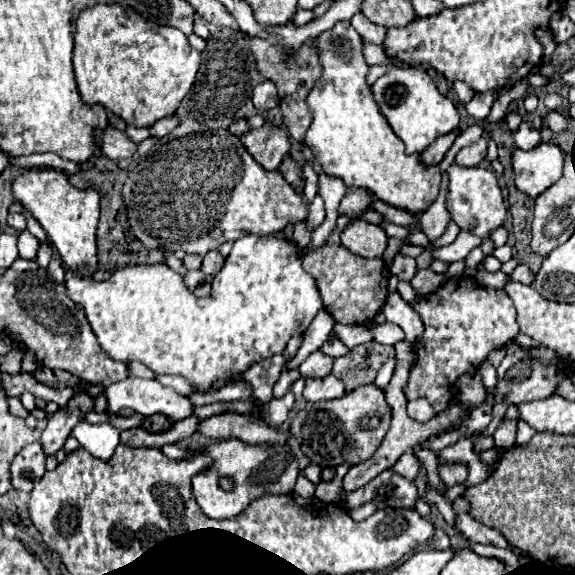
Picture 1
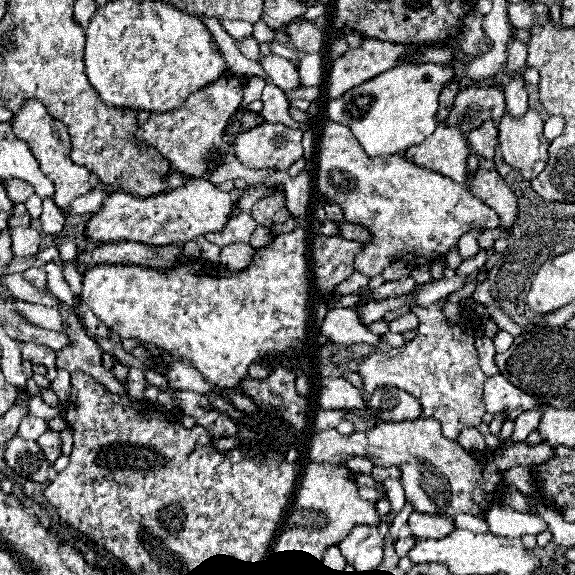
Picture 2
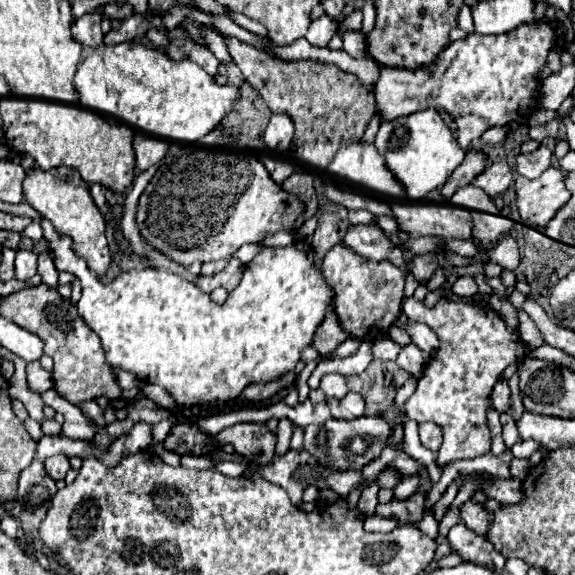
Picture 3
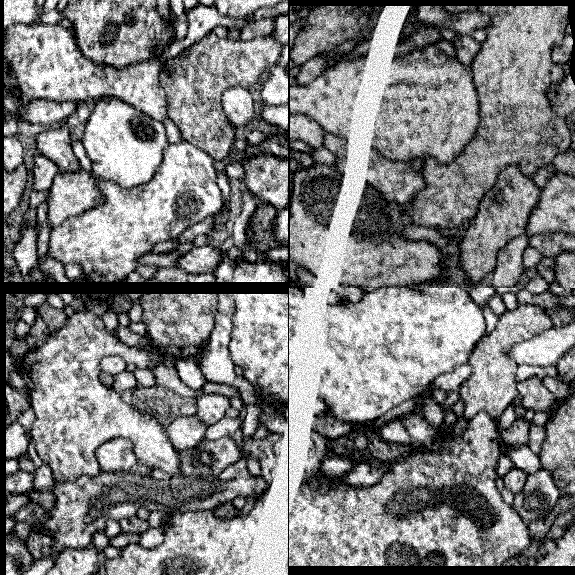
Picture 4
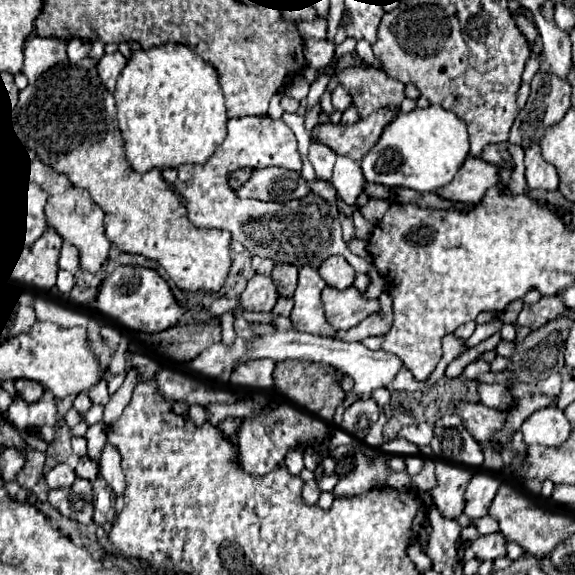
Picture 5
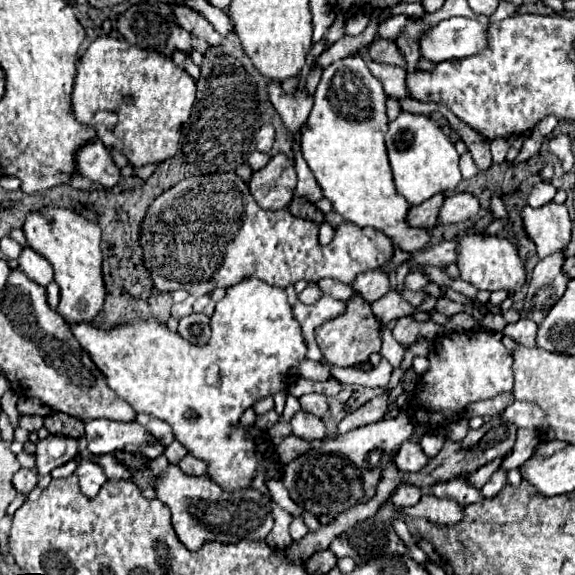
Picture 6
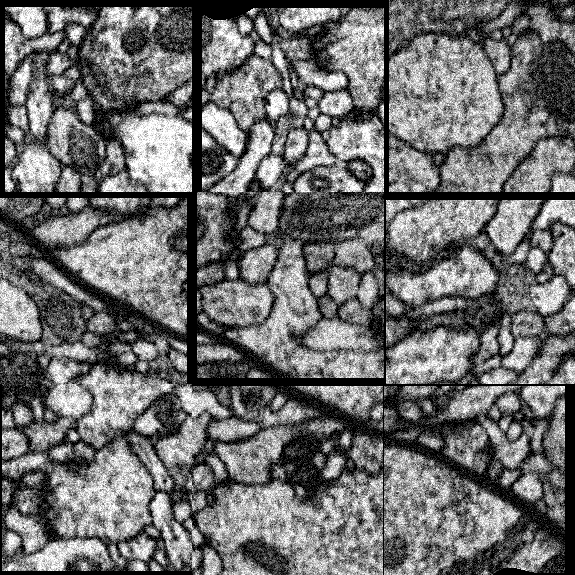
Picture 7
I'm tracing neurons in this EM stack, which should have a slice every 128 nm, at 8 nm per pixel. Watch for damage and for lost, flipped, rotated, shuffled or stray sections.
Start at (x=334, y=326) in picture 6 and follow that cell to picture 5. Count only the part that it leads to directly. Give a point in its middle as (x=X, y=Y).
(x=346, y=309)

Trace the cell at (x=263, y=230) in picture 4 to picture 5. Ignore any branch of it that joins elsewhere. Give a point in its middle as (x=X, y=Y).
(x=286, y=277)

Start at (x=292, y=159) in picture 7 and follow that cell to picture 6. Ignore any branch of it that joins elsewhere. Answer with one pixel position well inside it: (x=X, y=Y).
(x=137, y=101)

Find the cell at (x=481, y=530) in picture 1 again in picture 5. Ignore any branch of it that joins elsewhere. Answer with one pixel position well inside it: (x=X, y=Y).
(x=489, y=547)

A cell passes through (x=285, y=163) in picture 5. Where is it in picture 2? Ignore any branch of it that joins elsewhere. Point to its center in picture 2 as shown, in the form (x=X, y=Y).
(x=191, y=138)

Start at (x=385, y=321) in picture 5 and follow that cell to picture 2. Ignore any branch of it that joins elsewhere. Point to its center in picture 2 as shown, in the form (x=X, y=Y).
(x=352, y=232)

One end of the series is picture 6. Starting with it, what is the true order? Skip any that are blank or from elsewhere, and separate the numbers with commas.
6, 1, 3, 4, 2, 7, 5

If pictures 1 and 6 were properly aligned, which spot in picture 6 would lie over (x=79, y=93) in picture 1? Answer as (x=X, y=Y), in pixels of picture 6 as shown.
(x=84, y=126)

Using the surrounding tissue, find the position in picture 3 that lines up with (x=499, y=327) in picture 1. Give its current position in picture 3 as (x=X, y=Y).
(x=513, y=346)

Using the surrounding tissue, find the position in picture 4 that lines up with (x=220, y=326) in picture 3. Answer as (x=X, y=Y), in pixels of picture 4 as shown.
(x=337, y=332)

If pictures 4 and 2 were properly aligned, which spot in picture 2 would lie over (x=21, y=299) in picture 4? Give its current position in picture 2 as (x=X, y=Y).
(x=499, y=256)

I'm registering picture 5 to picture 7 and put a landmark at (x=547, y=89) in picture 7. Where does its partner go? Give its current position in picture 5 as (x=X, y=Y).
(x=59, y=105)

